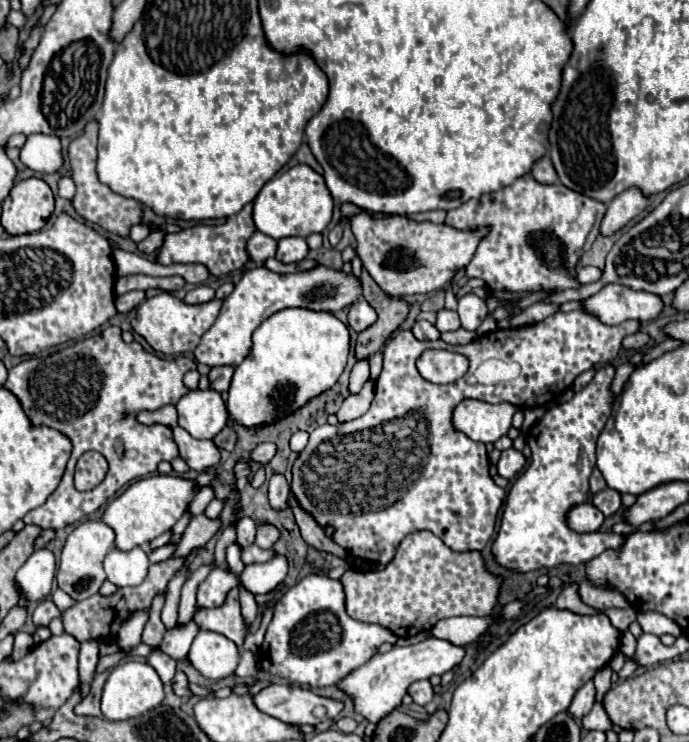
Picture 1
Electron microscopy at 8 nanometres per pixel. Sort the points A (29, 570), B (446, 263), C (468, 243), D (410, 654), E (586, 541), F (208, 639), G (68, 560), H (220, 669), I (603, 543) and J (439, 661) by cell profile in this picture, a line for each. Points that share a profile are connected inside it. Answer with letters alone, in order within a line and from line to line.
A
B C
D J
E I
F H
G

